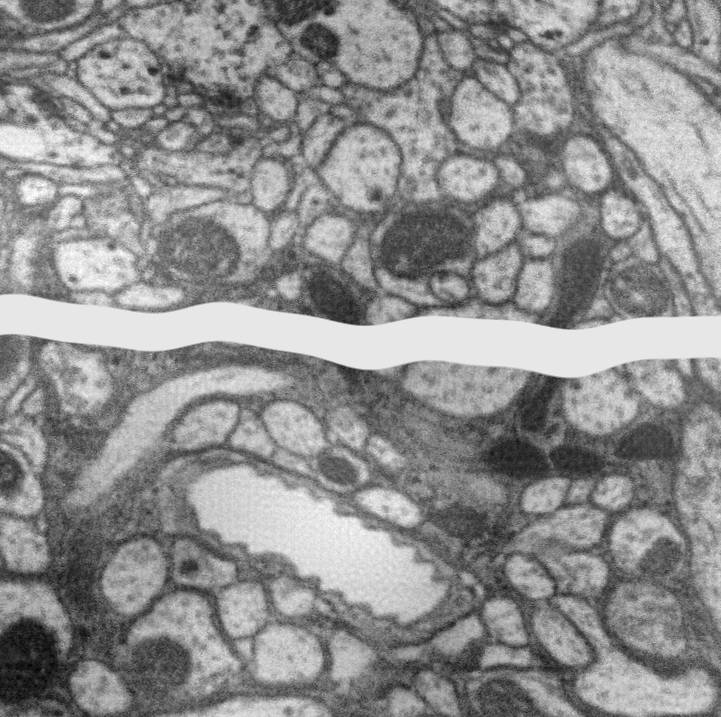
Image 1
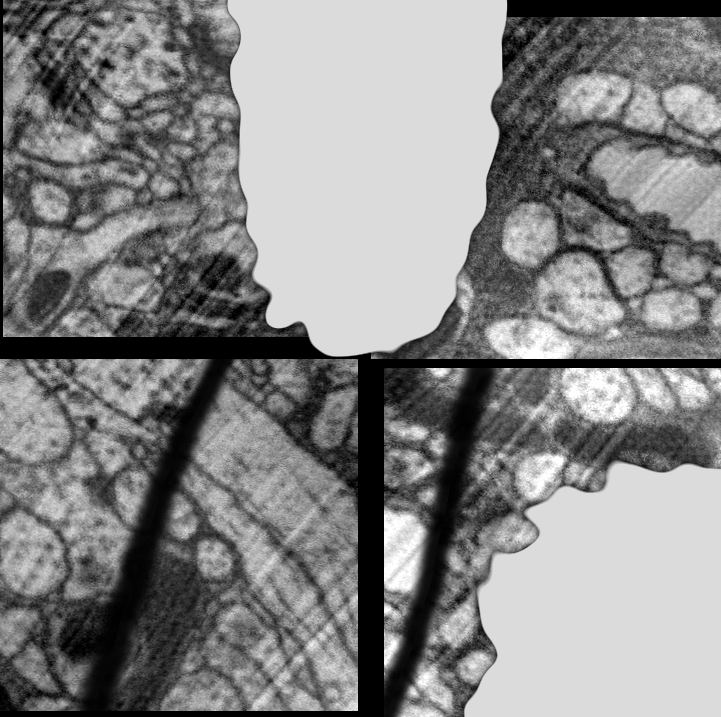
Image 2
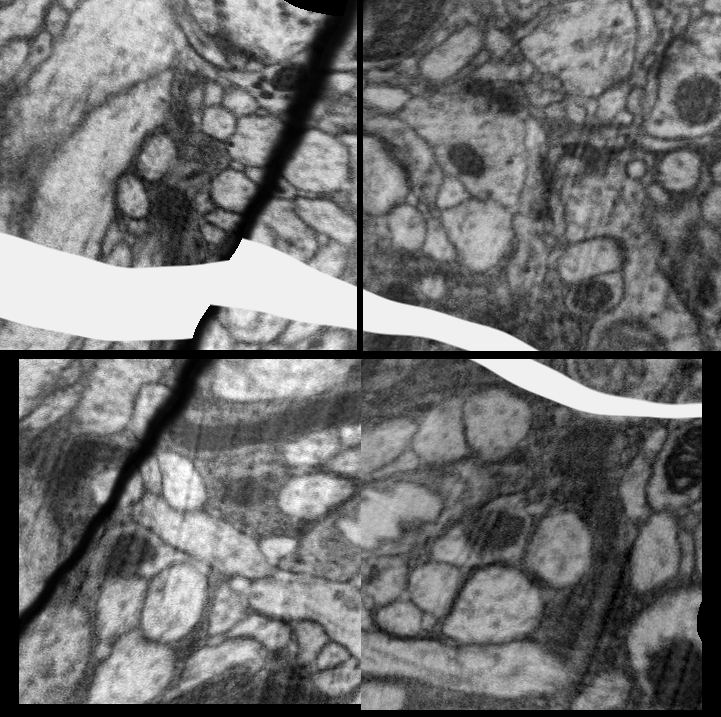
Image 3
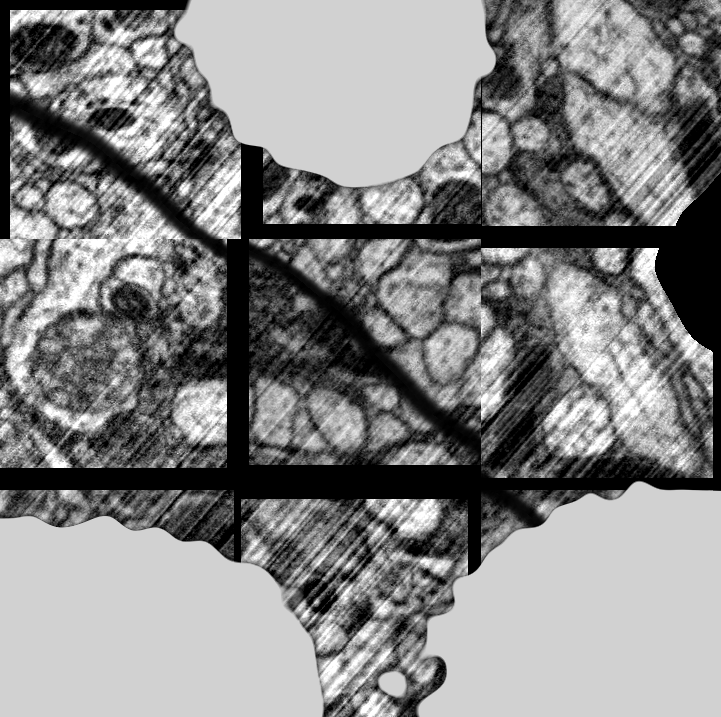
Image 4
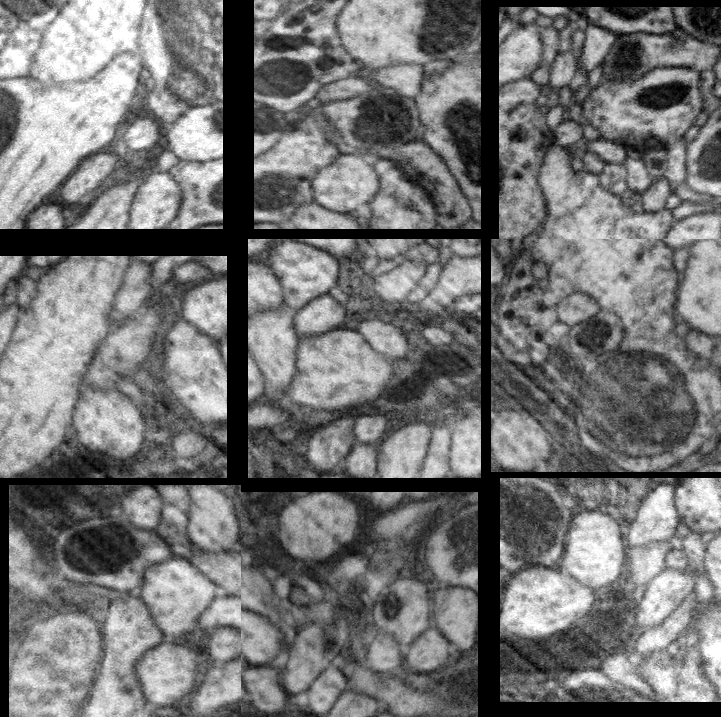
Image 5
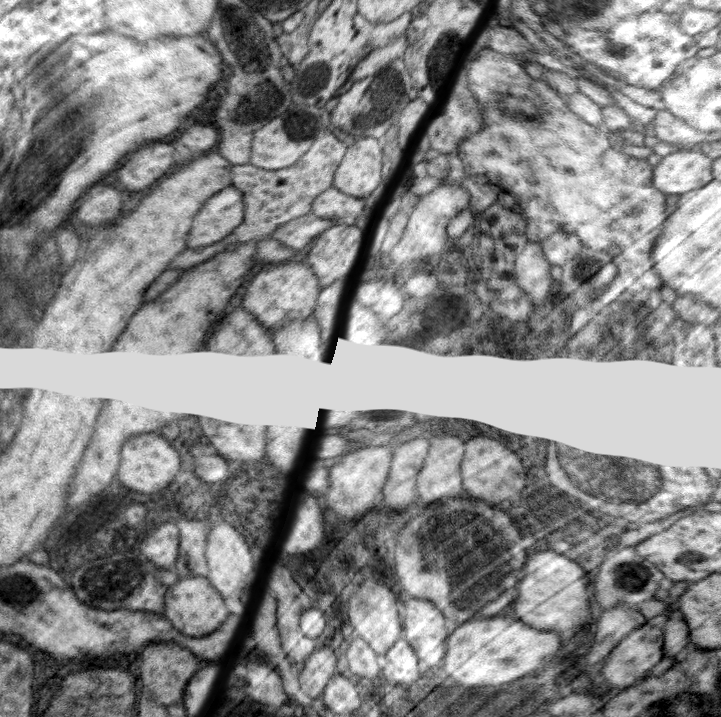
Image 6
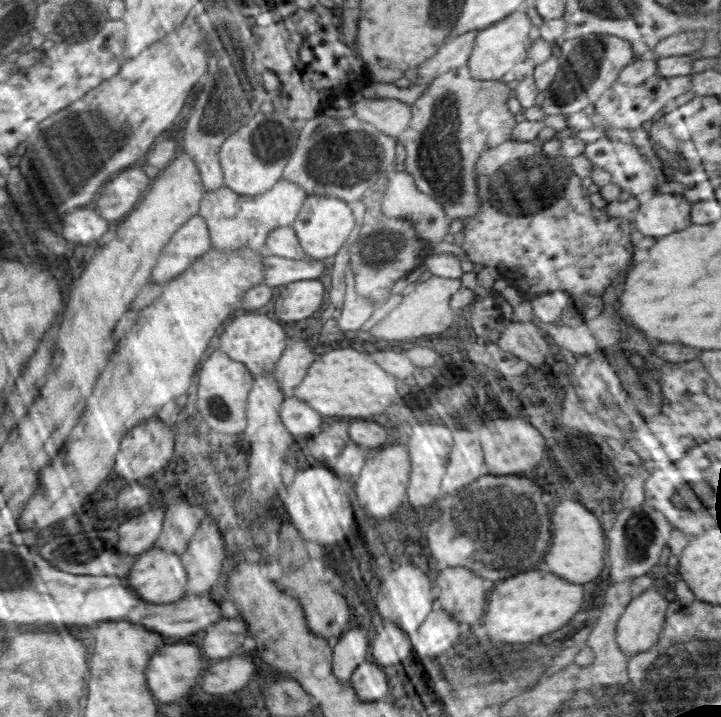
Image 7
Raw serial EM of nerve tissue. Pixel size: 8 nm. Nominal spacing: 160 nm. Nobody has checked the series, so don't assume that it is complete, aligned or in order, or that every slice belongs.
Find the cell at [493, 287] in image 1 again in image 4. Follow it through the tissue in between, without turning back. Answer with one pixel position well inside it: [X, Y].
[448, 350]

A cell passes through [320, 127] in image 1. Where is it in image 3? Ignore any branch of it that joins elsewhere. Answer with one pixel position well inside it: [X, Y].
[384, 179]

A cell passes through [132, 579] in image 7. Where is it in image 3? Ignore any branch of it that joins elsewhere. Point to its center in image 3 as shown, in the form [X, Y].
[176, 601]

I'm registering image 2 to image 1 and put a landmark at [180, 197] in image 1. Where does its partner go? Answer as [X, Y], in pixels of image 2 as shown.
[191, 208]

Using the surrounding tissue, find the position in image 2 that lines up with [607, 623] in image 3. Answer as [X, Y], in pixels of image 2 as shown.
[489, 291]

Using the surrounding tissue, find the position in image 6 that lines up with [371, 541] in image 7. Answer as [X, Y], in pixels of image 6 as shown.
[339, 556]

